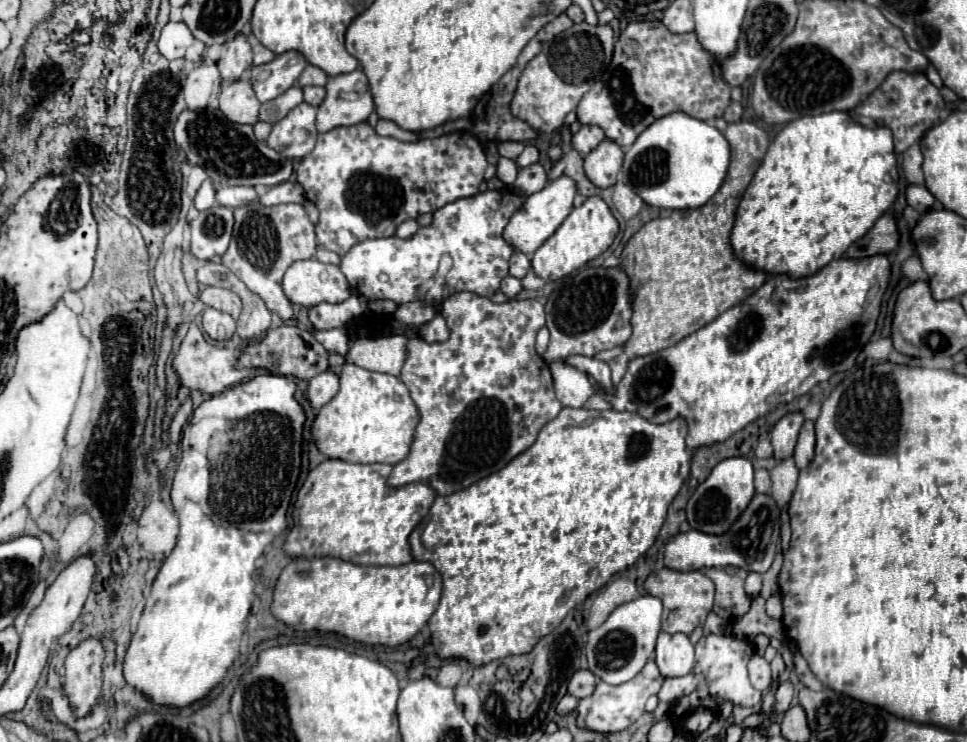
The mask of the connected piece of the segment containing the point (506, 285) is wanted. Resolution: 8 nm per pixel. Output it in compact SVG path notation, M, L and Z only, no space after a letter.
M505 277L505 279L501 281L501 291L503 291L509 299L513 299L521 289L523 289L523 287L521 287L521 281L515 279L515 277Z

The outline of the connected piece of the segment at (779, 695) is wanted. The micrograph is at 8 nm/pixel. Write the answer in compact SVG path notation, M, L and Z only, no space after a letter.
M785 681L785 683L779 685L779 689L777 689L777 693L775 693L773 713L775 713L775 715L785 713L785 711L789 709L789 705L791 705L791 699L793 699L793 685L791 685L789 681Z

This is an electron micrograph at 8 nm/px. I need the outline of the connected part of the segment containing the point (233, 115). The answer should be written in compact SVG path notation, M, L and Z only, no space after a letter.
M233 81L223 85L219 109L231 123L239 125L255 125L259 121L259 107L251 83L249 81Z

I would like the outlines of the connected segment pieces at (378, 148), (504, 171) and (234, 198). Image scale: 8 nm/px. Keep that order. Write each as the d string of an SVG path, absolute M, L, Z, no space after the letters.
M363 121L359 125L321 133L315 149L299 163L297 181L305 189L305 197L313 201L321 213L315 227L319 245L335 251L337 255L345 255L353 245L365 239L395 235L395 229L405 219L417 219L423 213L435 213L435 209L441 209L451 201L473 197L479 191L485 167L485 151L467 131L455 131L417 143L403 143L393 137L379 137L375 129Z
M499 159L497 163L497 177L505 183L505 185L511 185L517 177L517 163L513 159Z
M221 187L221 189L217 189L215 199L219 205L235 209L235 207L243 207L243 205L255 201L257 195L255 195L253 187Z

